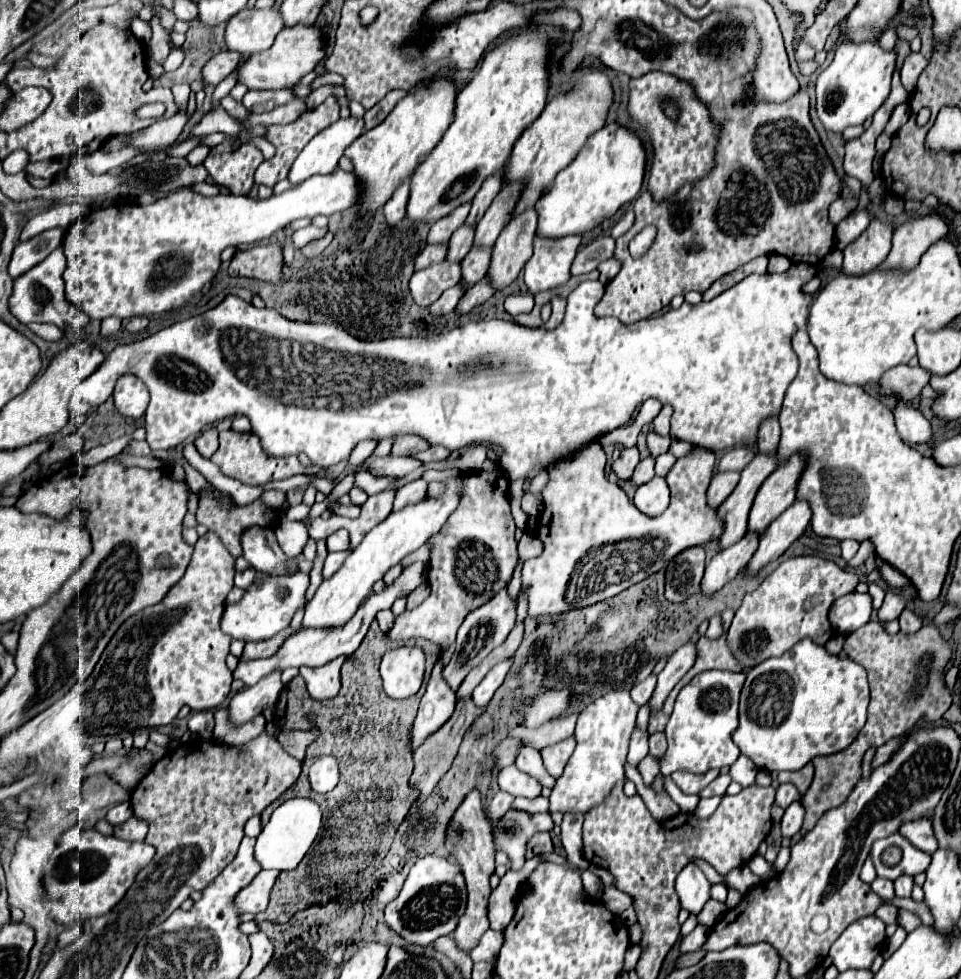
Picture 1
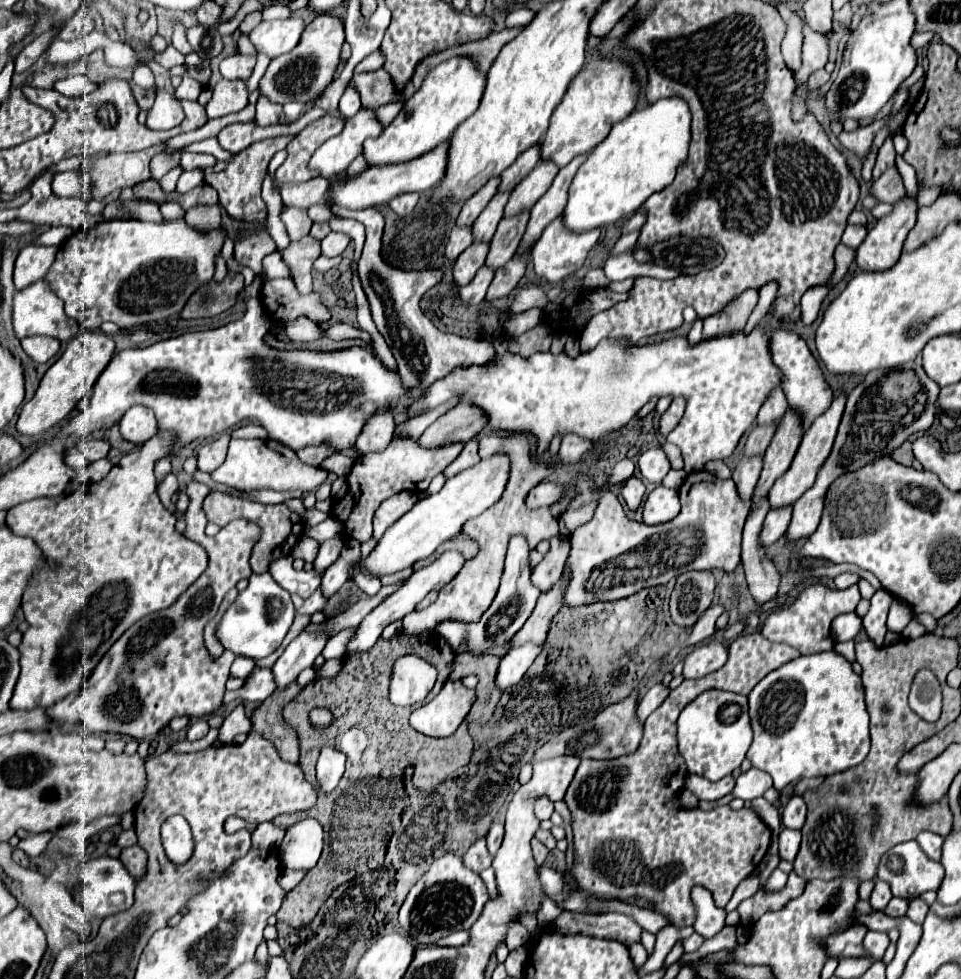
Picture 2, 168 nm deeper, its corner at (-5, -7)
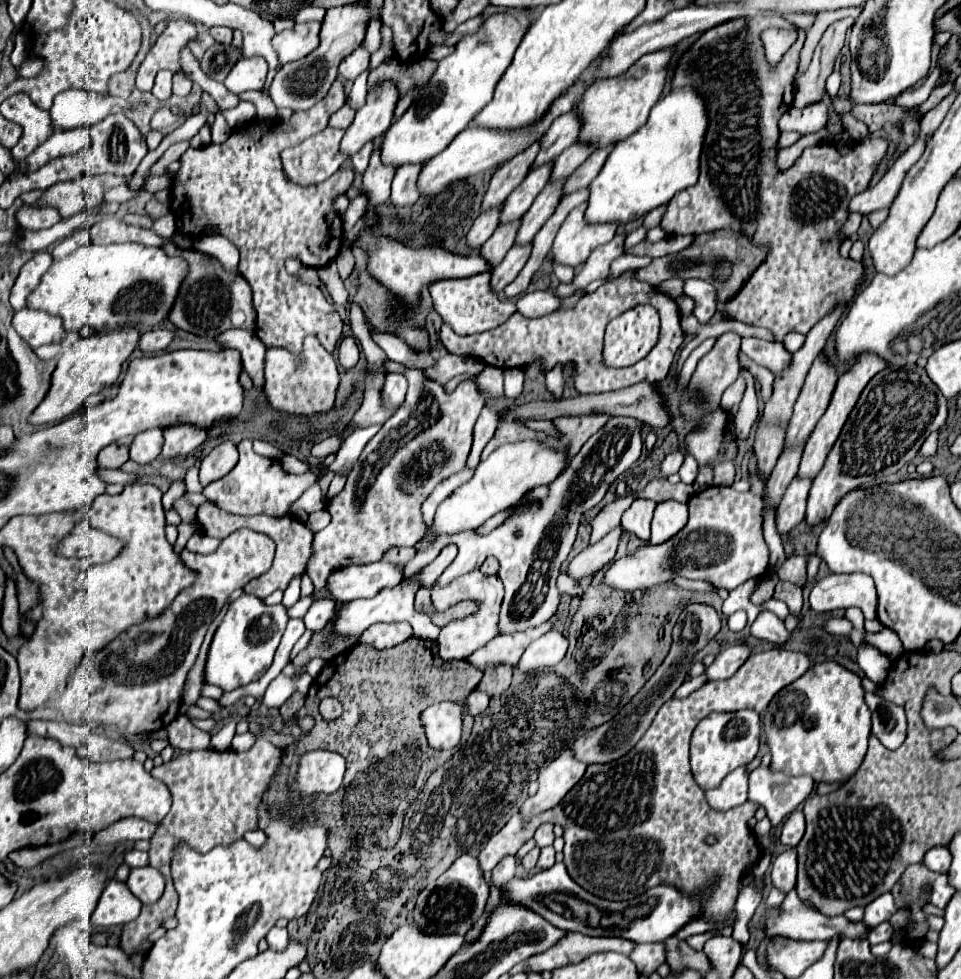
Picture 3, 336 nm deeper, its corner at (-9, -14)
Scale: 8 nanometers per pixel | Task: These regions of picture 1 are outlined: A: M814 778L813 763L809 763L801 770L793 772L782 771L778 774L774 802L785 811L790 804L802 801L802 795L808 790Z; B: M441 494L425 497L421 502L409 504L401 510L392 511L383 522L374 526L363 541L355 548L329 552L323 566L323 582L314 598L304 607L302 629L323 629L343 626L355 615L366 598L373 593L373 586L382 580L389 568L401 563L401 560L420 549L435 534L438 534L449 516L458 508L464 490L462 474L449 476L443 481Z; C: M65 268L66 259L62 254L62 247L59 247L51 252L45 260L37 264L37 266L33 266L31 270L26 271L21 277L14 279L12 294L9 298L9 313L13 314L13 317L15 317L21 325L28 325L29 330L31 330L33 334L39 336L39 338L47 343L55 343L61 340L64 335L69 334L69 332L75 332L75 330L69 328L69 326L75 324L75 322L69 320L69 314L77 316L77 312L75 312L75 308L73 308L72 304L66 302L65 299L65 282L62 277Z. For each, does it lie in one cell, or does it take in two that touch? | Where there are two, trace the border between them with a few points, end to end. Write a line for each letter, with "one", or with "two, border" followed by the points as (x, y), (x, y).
A: two, border (778, 785), (790, 782), (802, 794)
B: two, border (350, 550), (343, 559), (342, 564), (329, 577), (323, 580)
C: two, border (27, 324), (31, 322), (54, 324), (64, 334)

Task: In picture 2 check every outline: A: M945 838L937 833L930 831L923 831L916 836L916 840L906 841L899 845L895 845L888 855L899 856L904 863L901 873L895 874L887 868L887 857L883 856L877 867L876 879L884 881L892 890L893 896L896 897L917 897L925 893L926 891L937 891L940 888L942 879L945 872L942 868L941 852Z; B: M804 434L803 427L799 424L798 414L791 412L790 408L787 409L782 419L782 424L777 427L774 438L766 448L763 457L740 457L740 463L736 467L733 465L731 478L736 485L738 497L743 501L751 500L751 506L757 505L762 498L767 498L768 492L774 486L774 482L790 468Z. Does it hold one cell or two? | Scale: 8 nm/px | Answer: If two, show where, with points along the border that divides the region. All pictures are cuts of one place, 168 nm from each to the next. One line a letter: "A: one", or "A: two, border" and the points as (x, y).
A: two, border (915, 840), (918, 846), (930, 858), (938, 862)
B: two, border (763, 457), (762, 466), (753, 488), (751, 499)

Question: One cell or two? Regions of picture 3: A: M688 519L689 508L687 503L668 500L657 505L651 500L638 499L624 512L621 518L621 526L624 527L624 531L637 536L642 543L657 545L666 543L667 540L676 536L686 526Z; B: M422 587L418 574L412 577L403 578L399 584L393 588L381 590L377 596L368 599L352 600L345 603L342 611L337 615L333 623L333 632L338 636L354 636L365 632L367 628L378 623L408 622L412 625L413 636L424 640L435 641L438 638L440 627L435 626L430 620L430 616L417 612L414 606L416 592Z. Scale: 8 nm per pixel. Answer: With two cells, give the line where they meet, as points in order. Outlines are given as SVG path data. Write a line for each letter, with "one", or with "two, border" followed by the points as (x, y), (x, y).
A: two, border (657, 505), (652, 513), (650, 522), (649, 542)
B: one

